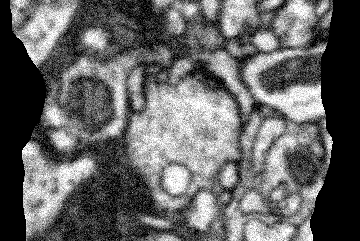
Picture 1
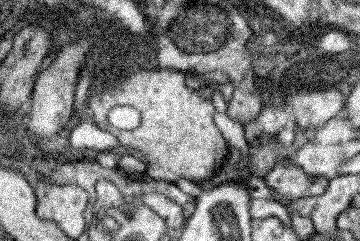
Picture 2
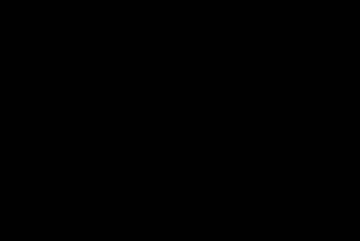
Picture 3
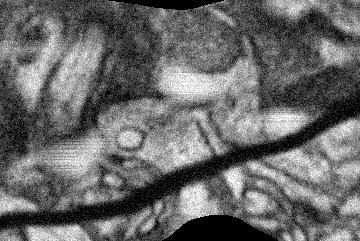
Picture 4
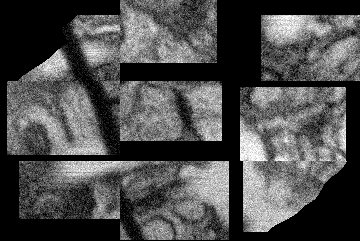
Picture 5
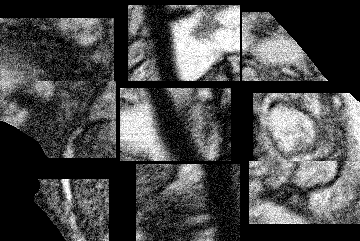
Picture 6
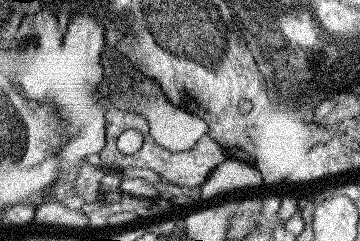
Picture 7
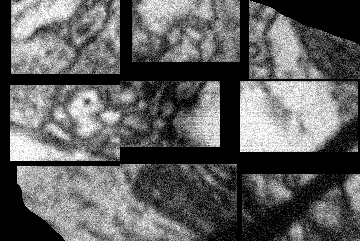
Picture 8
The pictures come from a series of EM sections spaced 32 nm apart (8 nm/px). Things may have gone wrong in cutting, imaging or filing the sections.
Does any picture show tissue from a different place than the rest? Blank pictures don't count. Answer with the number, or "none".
8

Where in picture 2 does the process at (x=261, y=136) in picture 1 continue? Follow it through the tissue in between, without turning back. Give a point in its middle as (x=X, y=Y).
(x=170, y=211)

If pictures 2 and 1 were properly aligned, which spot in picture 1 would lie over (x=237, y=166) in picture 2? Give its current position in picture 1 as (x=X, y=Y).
(x=214, y=65)

